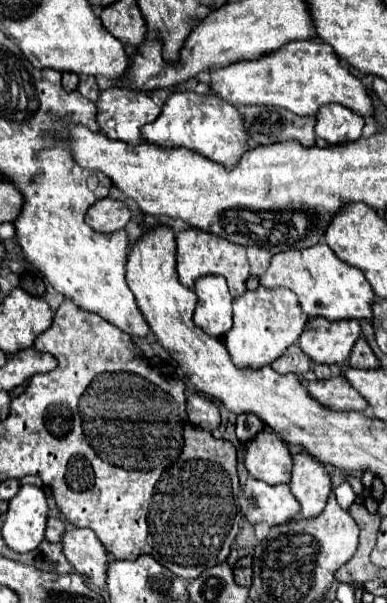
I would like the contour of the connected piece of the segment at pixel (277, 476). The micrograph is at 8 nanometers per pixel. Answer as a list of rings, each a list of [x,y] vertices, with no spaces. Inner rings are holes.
[[[262,430],[244,444],[244,466],[250,476],[266,484],[288,482],[292,456],[276,432]]]

